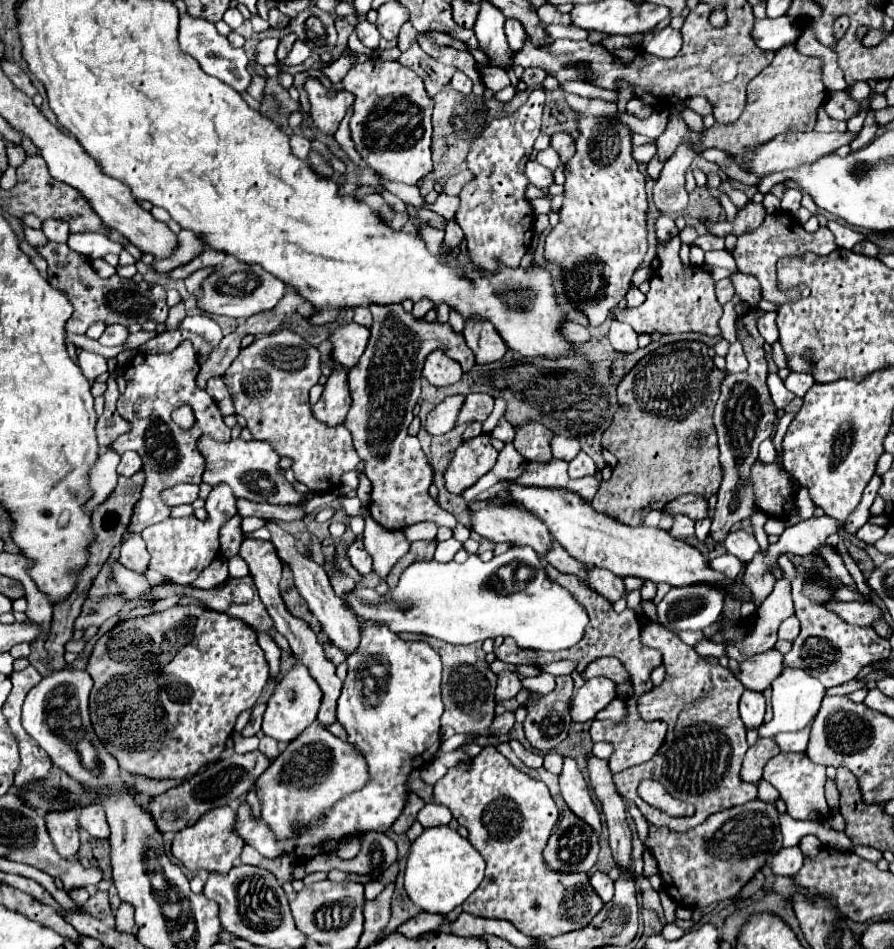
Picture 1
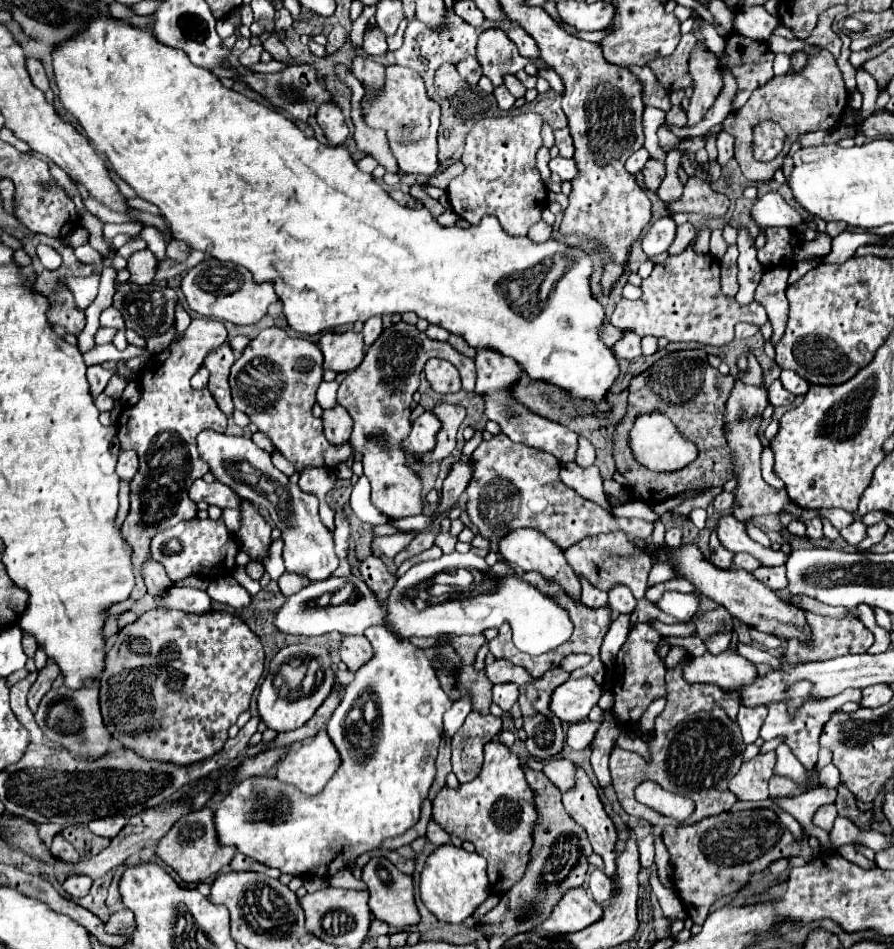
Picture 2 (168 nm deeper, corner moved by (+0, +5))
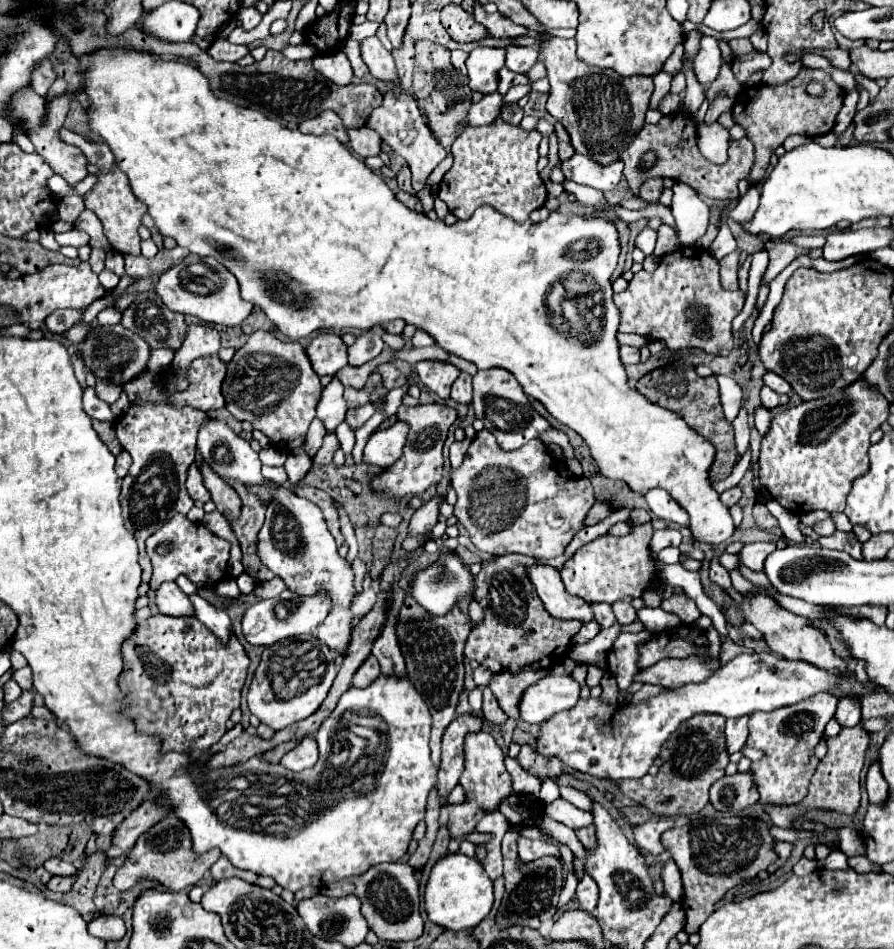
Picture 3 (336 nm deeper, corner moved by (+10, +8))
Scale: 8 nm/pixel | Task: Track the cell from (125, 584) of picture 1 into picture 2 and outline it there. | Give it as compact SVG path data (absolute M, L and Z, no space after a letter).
M174 585L170 587L170 591L166 591L166 599L164 597L160 601L156 599L156 603L162 609L180 609L194 615L206 615L212 611L212 599L208 597L208 593L192 587Z

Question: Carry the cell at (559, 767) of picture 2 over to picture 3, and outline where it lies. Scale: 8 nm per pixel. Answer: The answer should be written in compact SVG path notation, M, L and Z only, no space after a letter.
M558 786L558 788L560 788L560 796L564 800L572 802L580 810L590 810L590 798L584 792L580 792L580 790L572 788L572 786Z

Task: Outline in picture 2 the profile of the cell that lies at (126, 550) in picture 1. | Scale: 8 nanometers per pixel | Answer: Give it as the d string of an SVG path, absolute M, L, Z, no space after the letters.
M152 559L146 561L146 567L144 567L144 581L148 585L148 593L152 597L162 597L166 593L166 589L170 589L174 583L168 579L164 567Z

